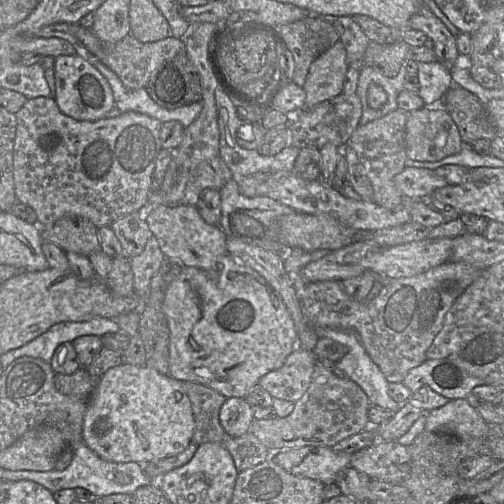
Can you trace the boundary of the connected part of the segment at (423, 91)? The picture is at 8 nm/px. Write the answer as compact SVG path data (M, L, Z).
M419 62L417 78L419 80L418 95L423 99L425 106L437 105L451 86L454 85L450 69L440 62Z

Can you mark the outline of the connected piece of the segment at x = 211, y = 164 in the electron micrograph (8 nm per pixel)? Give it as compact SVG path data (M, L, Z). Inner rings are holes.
M220 157L202 162L191 171L181 204L196 206L204 189L220 190L233 178L231 170Z

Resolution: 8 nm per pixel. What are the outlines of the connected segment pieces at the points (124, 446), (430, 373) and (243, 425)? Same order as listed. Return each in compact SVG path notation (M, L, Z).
M128 363L110 368L96 383L83 423L84 443L100 458L116 463L137 462L145 465L178 455L189 446L194 432L195 419L191 402L181 381L170 375L162 375L147 365Z
M426 359L412 368L402 383L413 393L422 386L429 386L448 400L470 399L474 387L483 381L462 371L448 359Z
M226 398L219 412L220 424L233 437L249 432L254 419L252 406L245 398Z

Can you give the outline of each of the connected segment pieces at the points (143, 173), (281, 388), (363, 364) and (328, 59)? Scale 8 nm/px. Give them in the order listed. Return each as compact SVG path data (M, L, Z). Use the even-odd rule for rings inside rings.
M36 97L26 101L22 108L15 113L17 126L13 149L13 178L17 201L33 208L37 214L38 225L50 228L53 223L65 216L79 216L91 221L97 228L111 226L116 220L139 211L149 203L153 192L153 173L158 155L162 149L160 133L162 122L138 112L124 112L116 117L106 117L96 121L79 121L63 114L55 99L51 97Z
M297 347L287 357L282 367L261 377L259 387L268 391L273 398L295 403L303 396L309 387L316 362L317 358L314 351Z
M315 327L315 331L318 338L328 337L346 347L346 354L335 365L361 387L372 404L394 412L402 406L389 395L389 382L369 357L356 333L326 327Z
M339 40L311 63L303 86L306 94L303 110L341 94L348 68L347 52Z

